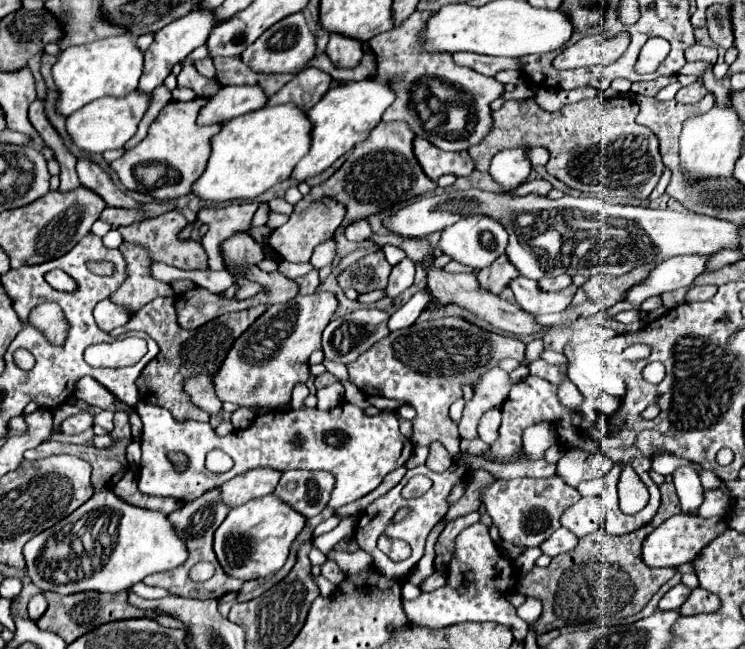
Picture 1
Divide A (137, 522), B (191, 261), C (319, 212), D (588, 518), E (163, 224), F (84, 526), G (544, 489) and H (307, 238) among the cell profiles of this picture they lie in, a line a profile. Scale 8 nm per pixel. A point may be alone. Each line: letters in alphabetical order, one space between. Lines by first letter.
A F
B E
C H
D
G

